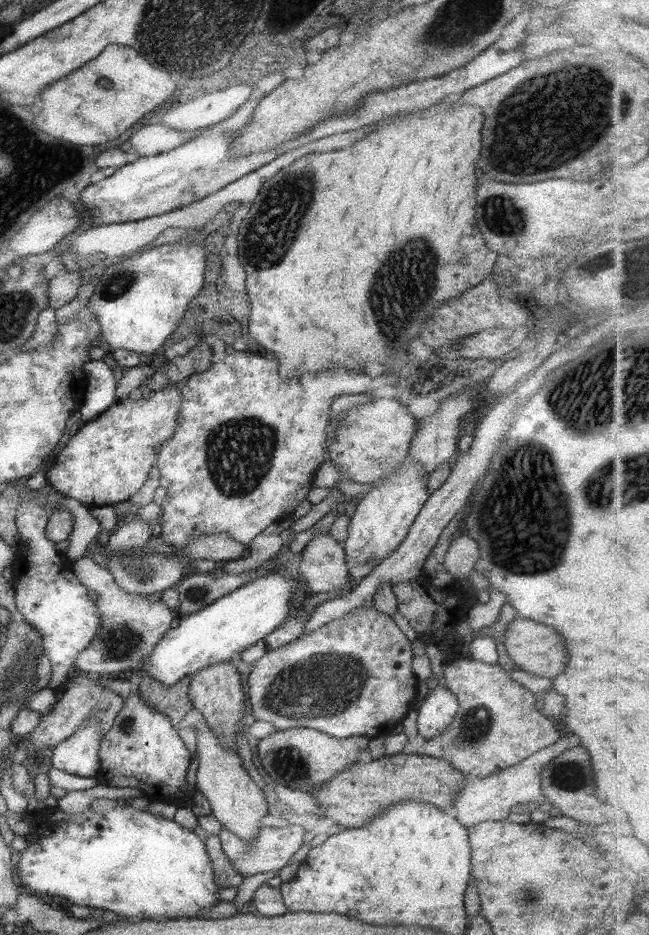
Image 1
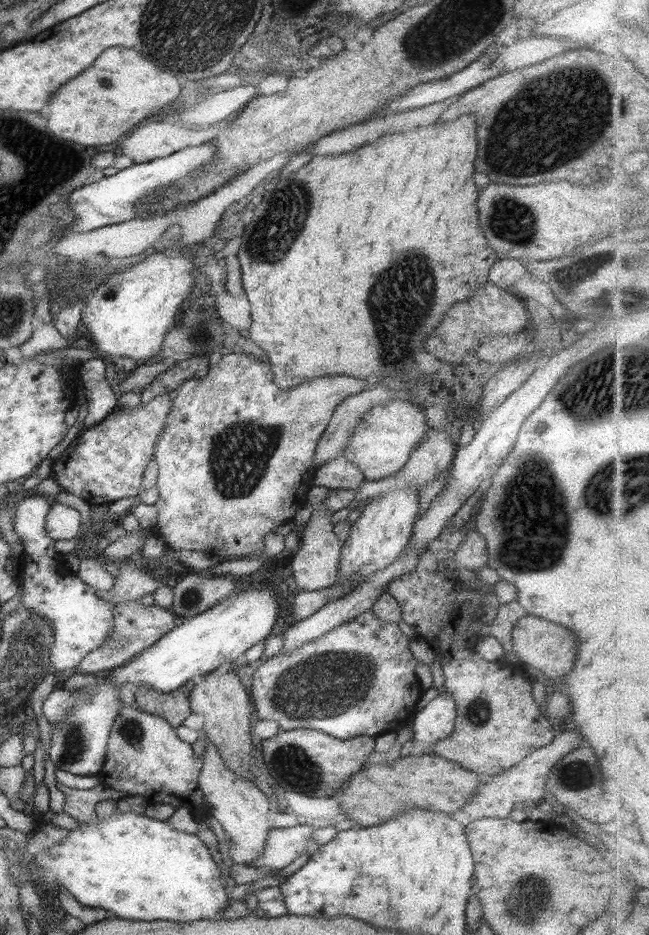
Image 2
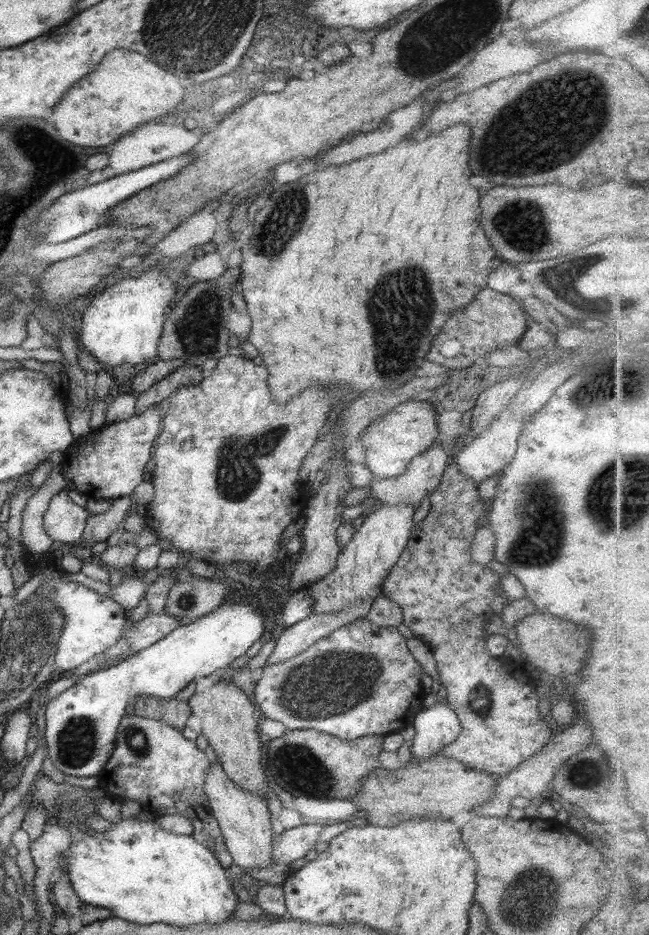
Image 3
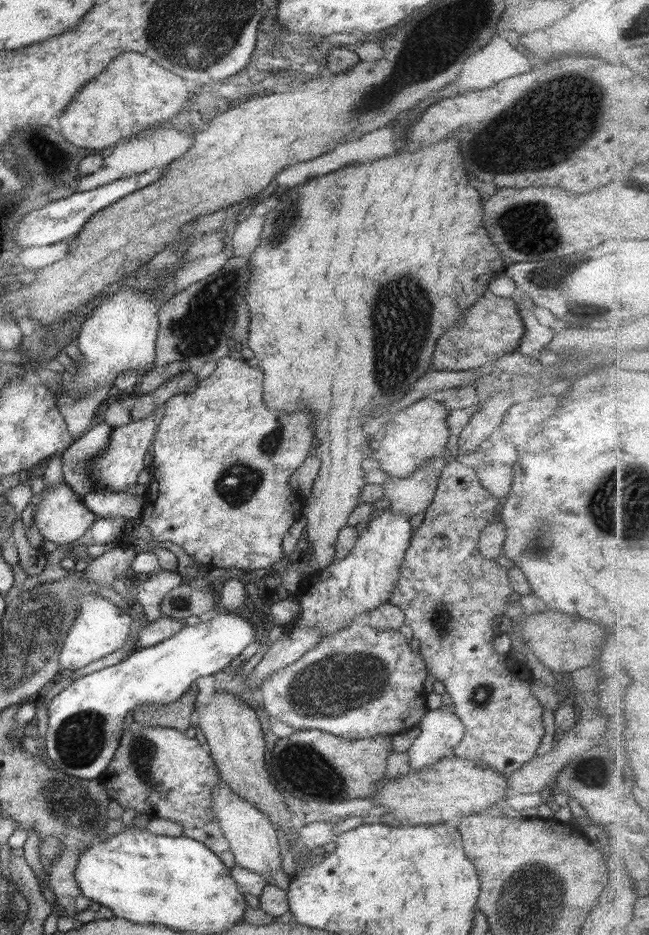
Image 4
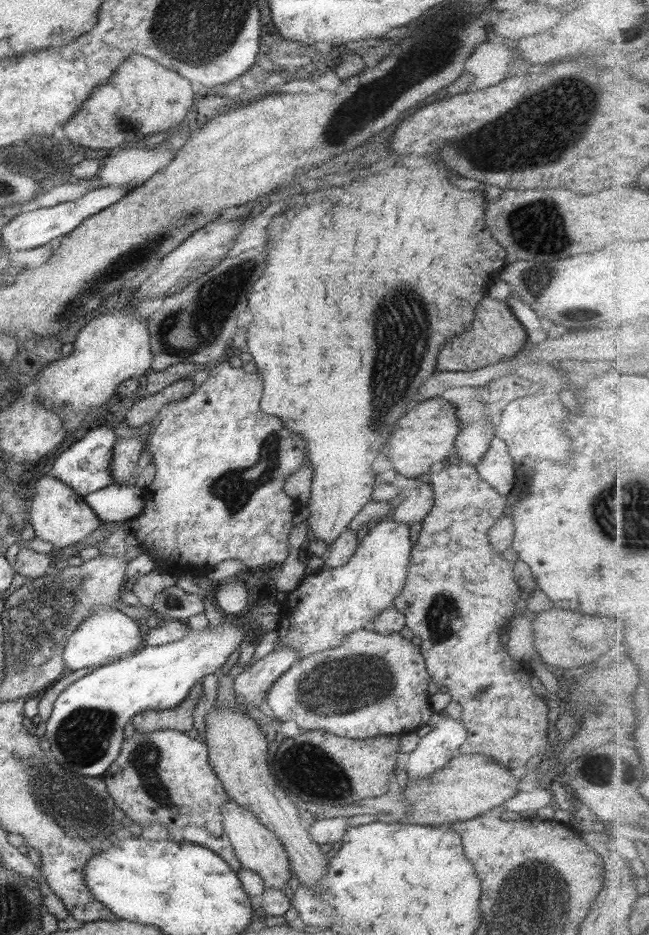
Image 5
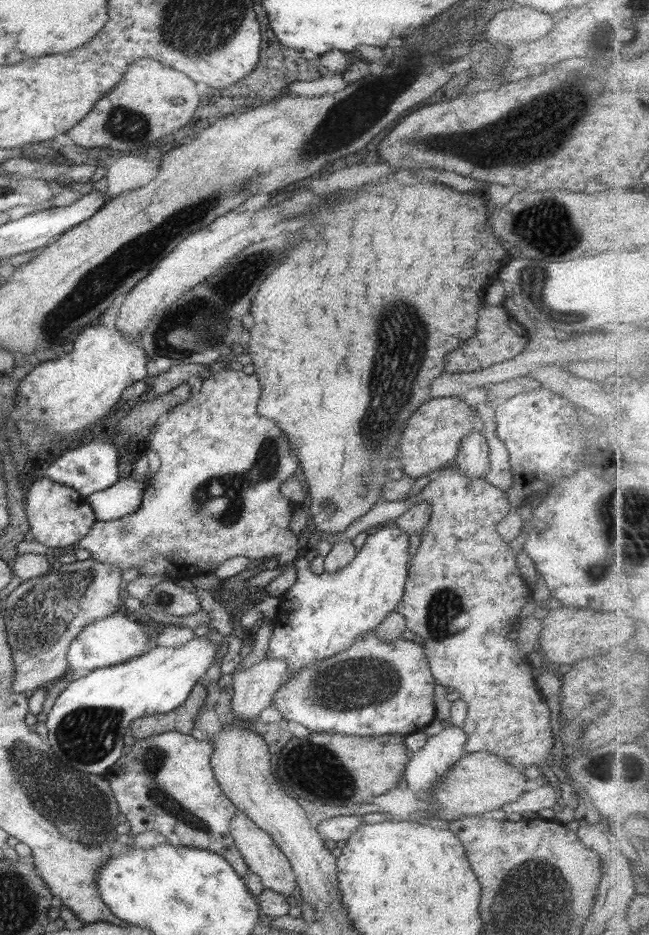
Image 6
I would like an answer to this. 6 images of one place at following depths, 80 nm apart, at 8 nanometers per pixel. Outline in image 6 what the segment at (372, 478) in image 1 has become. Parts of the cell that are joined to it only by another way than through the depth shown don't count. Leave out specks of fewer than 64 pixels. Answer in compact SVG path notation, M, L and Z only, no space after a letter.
M457 397L429 398L403 424L397 447L399 468L403 475L413 480L432 476L441 469L450 466L455 458L461 439L479 429L474 422L475 411Z

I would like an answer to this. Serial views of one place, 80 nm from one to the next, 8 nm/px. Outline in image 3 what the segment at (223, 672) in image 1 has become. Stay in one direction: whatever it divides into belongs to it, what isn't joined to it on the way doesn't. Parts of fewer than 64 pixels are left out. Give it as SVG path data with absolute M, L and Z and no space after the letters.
M225 679L205 691L194 692L188 703L192 714L202 721L200 731L208 742L209 752L217 758L225 776L245 792L265 799L263 796L267 788L266 776L259 762L262 744L257 721L253 717L253 704L243 691Z

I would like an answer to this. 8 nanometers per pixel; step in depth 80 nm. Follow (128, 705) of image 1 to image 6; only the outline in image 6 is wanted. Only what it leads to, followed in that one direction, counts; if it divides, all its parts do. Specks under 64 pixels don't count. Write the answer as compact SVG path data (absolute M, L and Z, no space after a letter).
M177 731L159 733L157 736L135 740L131 750L120 758L103 773L109 783L112 795L116 800L118 812L126 818L124 829L132 837L147 830L159 832L171 846L179 848L200 848L214 852L224 858L237 876L244 878L249 870L240 852L235 848L230 835L229 823L236 813L236 808L222 793L213 776L209 759L212 755L212 744L200 741L191 735Z

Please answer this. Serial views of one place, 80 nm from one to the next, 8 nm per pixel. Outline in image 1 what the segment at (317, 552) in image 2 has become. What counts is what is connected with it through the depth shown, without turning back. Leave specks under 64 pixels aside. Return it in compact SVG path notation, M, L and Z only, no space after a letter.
M315 534L307 546L300 553L301 559L298 566L298 578L305 584L306 591L312 593L335 593L336 596L348 593L353 584L350 584L352 573L344 561L344 551L328 534Z

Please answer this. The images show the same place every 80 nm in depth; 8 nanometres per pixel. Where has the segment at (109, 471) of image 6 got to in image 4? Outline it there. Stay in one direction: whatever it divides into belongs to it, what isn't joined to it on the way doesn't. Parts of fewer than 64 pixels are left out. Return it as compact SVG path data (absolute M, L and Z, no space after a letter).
M99 423L83 433L62 452L60 452L61 475L69 489L79 498L91 491L91 480L85 466L92 463L96 456L108 445L110 426Z

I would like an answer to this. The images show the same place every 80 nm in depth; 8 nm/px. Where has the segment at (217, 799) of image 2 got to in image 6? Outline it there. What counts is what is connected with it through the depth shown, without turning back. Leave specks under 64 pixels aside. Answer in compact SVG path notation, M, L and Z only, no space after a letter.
M236 810L229 823L230 835L235 848L240 852L249 872L259 877L263 888L272 890L281 896L290 896L296 885L296 878L285 855L275 846L271 837L257 828L242 812Z

